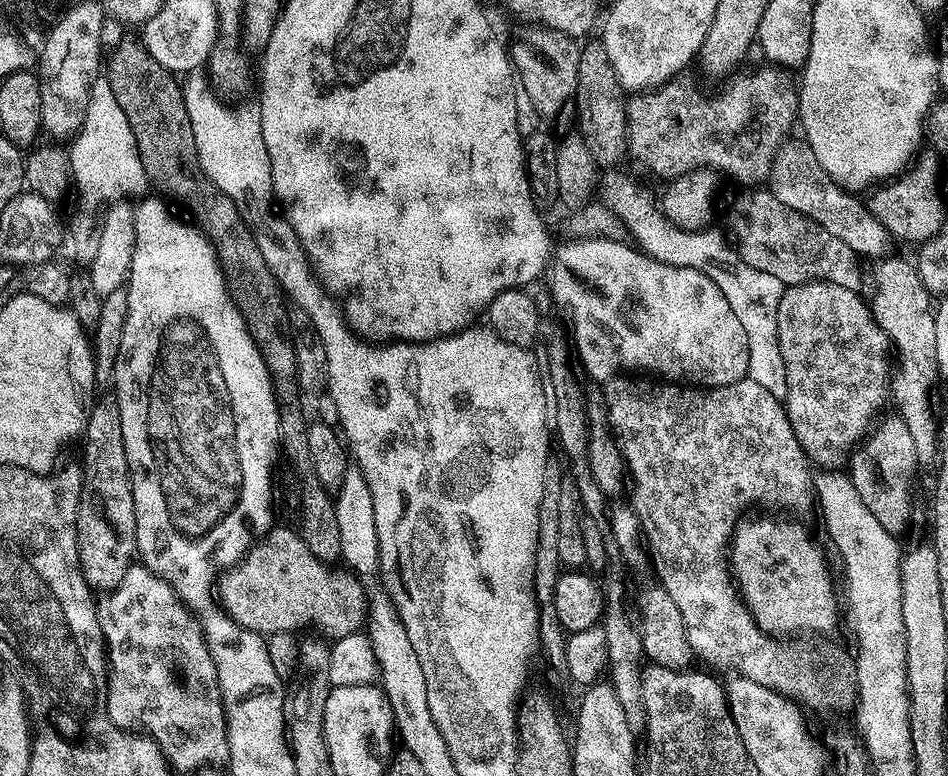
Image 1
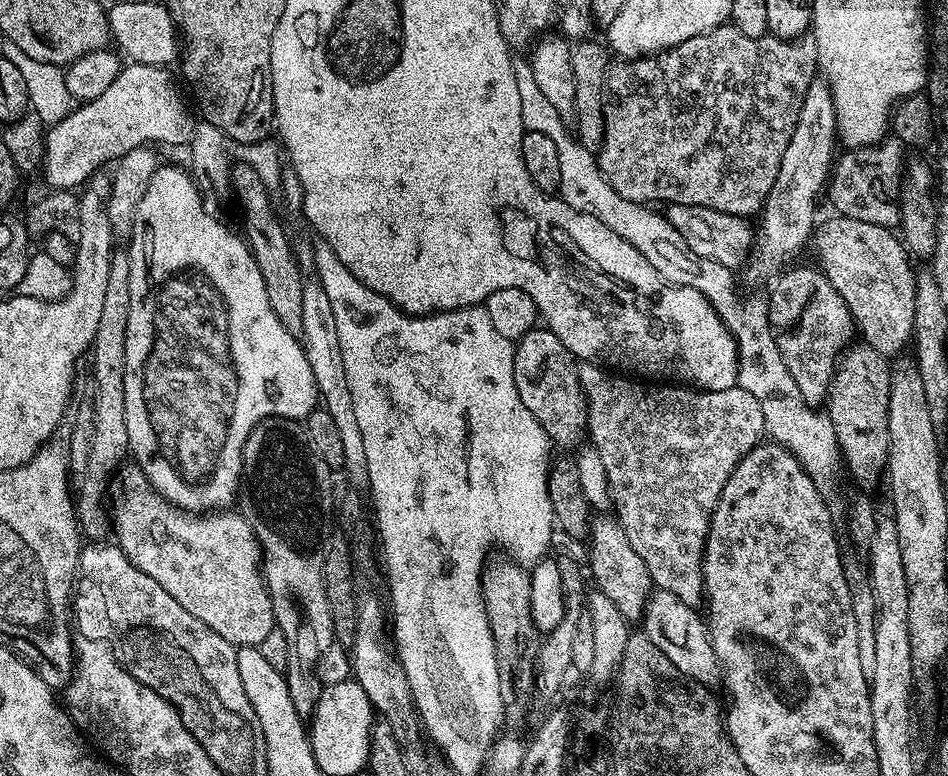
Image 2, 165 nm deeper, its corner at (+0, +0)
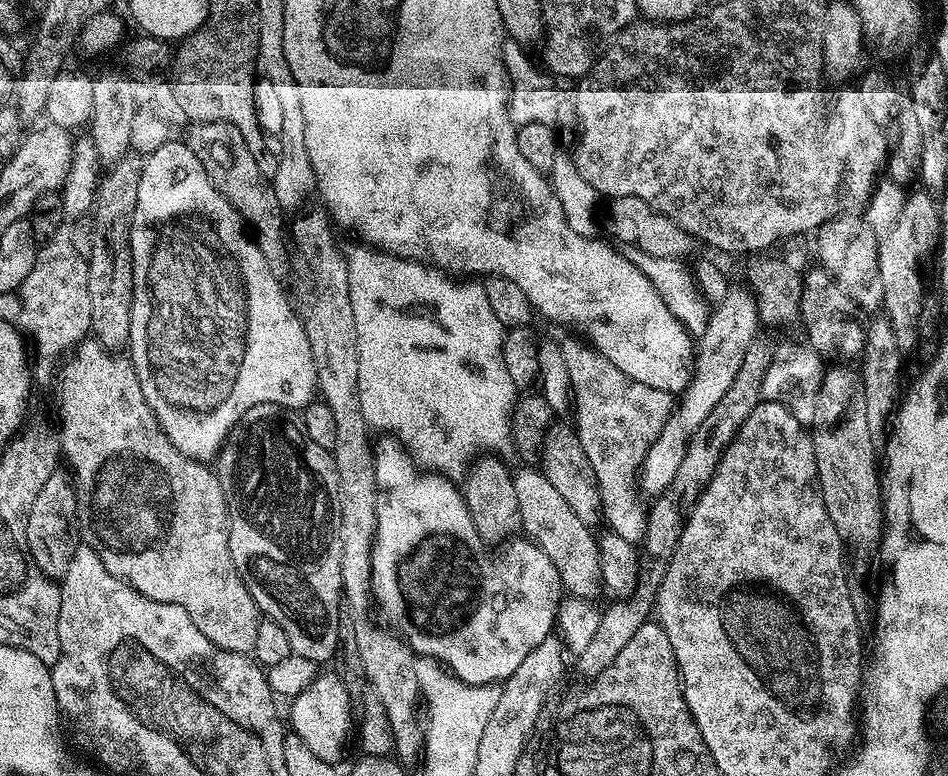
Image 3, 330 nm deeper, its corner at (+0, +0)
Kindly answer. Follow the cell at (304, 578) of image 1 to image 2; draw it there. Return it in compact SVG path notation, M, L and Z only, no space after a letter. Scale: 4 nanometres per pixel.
M128 462L116 469L110 481L110 528L114 533L115 543L126 554L126 558L130 558L130 562L134 562L134 566L138 566L138 570L142 570L144 574L150 574L150 578L154 578L154 582L158 582L158 586L162 586L162 590L166 590L170 594L170 598L174 598L174 602L178 602L178 606L182 606L182 610L190 610L190 614L194 614L194 618L198 618L203 624L210 626L210 630L222 634L222 638L226 638L226 642L230 642L233 646L259 646L262 638L266 638L266 634L270 634L270 630L276 627L276 615L268 597L268 588L264 585L260 544L256 540L254 530L245 522L239 511L217 510L207 514L197 514L175 508L169 500L162 498L162 494L158 494L158 490L154 490L154 486L146 478L146 474L139 464Z

